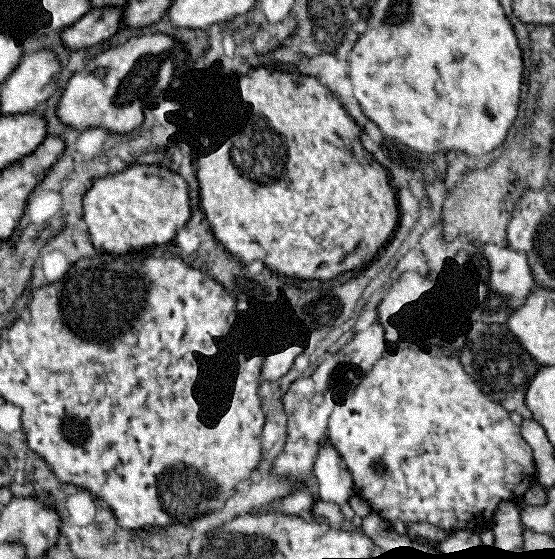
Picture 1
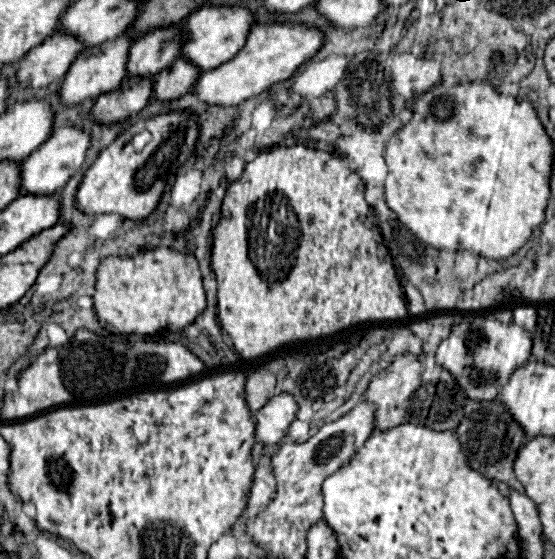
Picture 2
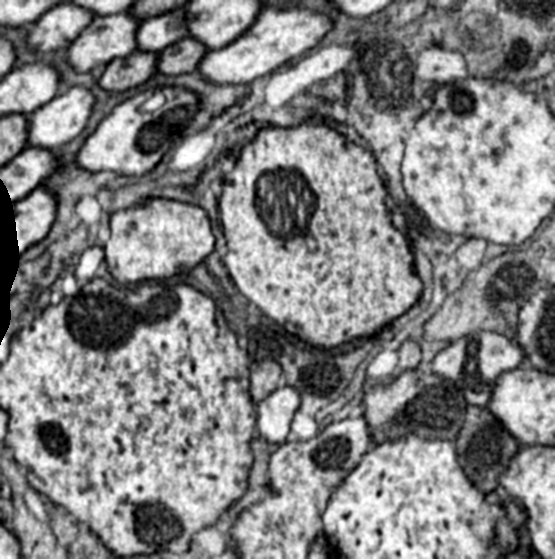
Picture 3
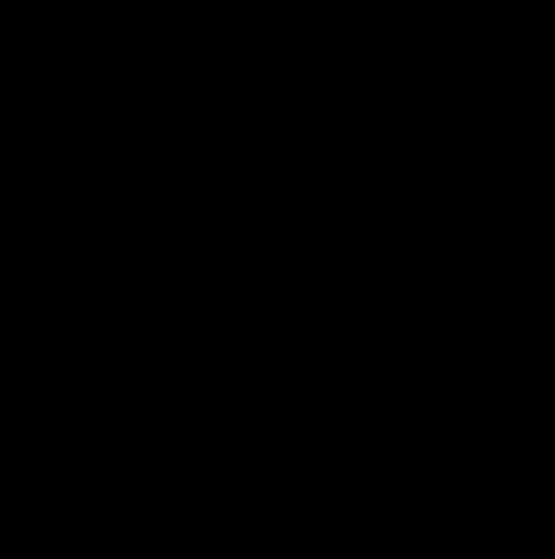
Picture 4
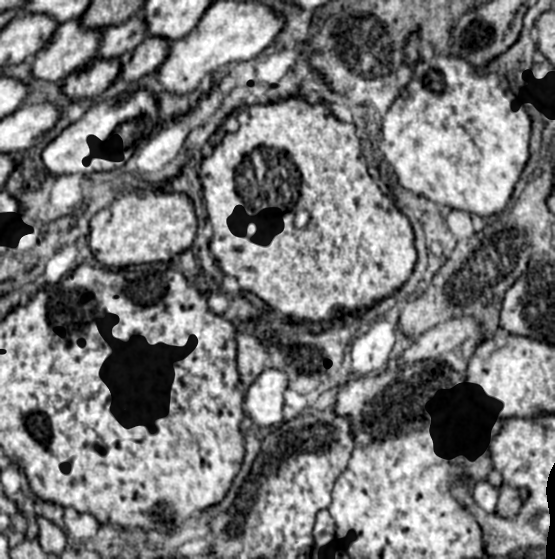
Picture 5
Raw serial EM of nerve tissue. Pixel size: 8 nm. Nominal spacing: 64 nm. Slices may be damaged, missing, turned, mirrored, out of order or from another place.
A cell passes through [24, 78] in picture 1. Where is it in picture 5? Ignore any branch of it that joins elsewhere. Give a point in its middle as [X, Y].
[21, 132]

